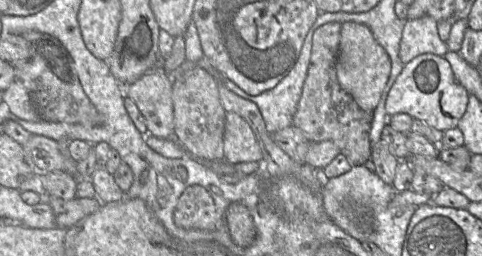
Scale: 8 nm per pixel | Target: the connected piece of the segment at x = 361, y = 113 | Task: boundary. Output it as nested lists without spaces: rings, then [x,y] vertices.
[[[338,22],[326,23],[314,33],[310,64],[292,126],[299,128],[310,142],[332,141],[353,167],[371,159],[369,133],[373,113],[361,109],[338,82],[335,65],[341,26]]]

